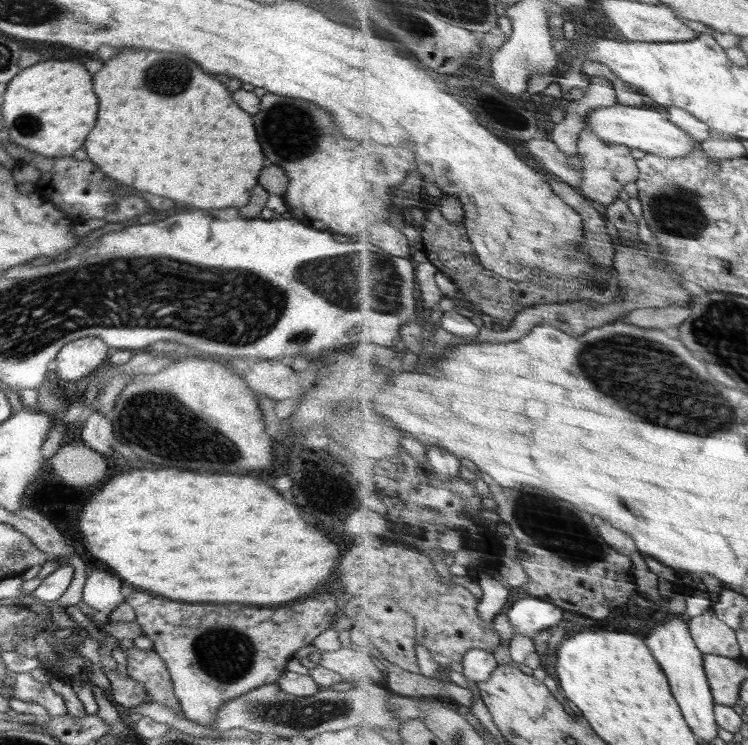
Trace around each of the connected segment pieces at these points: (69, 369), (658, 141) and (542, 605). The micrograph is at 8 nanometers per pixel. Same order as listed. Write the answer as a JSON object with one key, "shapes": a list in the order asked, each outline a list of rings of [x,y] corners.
{"shapes":[[[[85,337],[67,343],[57,353],[57,378],[75,385],[106,364],[111,351],[97,337]]],[[[618,103],[616,106],[600,107],[588,115],[587,126],[610,144],[625,144],[672,158],[688,156],[693,153],[693,150],[702,147],[689,132],[680,128],[679,124],[664,118],[662,112],[656,110],[656,106],[646,108],[646,106],[628,106]]],[[[534,596],[516,602],[508,612],[509,620],[515,629],[514,634],[531,636],[552,626],[557,627],[558,623],[564,620],[564,614],[566,612],[556,604]]]]}

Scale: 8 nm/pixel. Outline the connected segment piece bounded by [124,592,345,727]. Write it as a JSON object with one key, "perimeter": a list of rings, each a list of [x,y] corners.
{"perimeter":[[[132,592],[124,601],[134,608],[136,622],[140,624],[143,634],[152,640],[153,650],[166,663],[185,718],[200,726],[209,727],[215,724],[217,712],[225,702],[263,684],[276,683],[294,653],[303,646],[312,644],[319,634],[331,628],[335,617],[345,604],[345,600],[336,600],[332,594],[326,592],[314,592],[314,596],[306,596],[278,608],[246,608],[232,604],[180,604],[166,598],[154,598],[144,592]]]}

